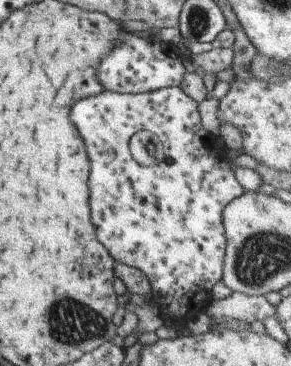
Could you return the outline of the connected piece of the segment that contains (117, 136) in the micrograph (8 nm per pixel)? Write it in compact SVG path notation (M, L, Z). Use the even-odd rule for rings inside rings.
M170 86L167 88L162 88L153 92L140 92L135 94L121 94L120 92L111 92L108 90L104 90L102 95L98 95L98 97L92 97L92 99L84 99L84 101L80 101L80 103L76 103L74 107L72 107L72 113L70 113L70 117L72 117L72 121L74 123L78 123L78 131L80 131L80 135L82 135L82 139L84 139L84 143L86 143L86 149L88 149L88 157L90 157L90 161L92 161L92 171L90 171L90 181L88 181L88 185L90 185L90 207L92 207L92 223L94 223L94 227L96 227L96 231L98 231L98 239L106 245L106 249L110 251L110 255L115 259L116 262L120 262L121 264L126 264L128 266L132 266L133 268L138 268L144 272L144 275L149 279L151 283L153 293L150 296L145 296L149 298L149 301L146 303L152 303L156 306L160 307L160 311L162 315L168 315L168 317L174 317L176 319L185 322L189 319L196 318L200 313L206 311L207 304L210 300L212 300L211 293L212 287L218 283L221 279L223 279L223 267L225 262L225 247L227 244L227 239L225 236L225 229L222 219L222 210L226 207L227 203L230 203L233 199L236 199L238 196L241 196L246 190L240 185L240 182L236 179L234 170L230 165L230 161L228 161L228 154L226 148L222 147L218 143L218 137L210 132L204 130L202 123L200 121L200 113L198 112L198 103L194 101L182 88L181 86ZM136 133L150 133L148 137L153 138L153 143L156 149L160 149L162 151L162 159L154 159L152 161L153 164L148 162L148 165L141 165L132 157L132 149L130 149L130 139L136 135Z

